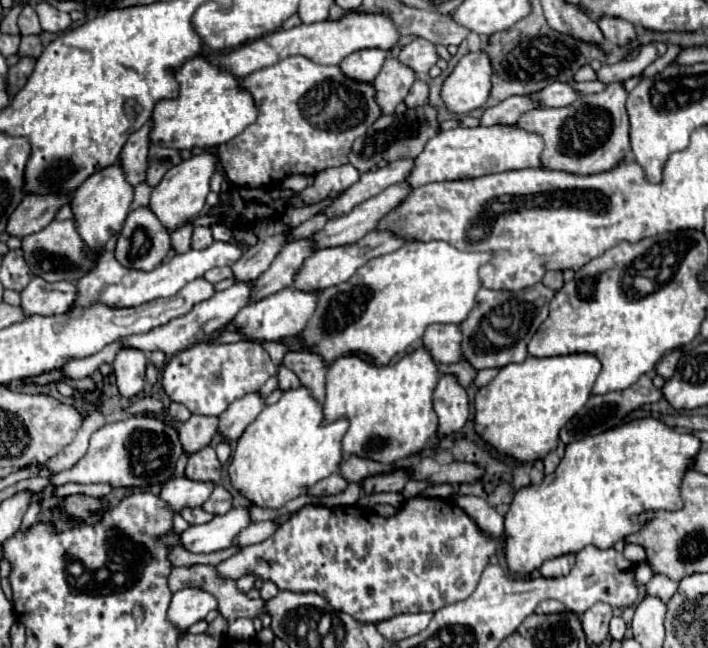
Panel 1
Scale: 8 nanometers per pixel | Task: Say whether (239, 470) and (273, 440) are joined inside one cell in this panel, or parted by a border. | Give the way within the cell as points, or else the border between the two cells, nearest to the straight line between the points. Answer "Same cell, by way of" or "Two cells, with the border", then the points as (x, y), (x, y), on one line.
Same cell, by way of (248, 475)

